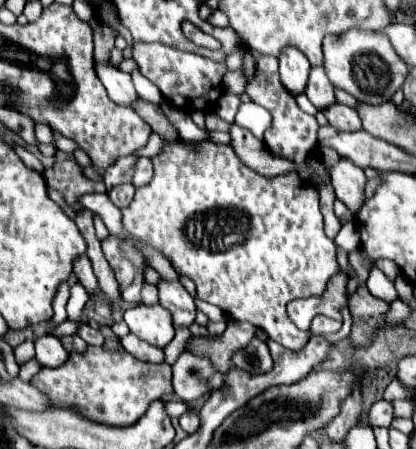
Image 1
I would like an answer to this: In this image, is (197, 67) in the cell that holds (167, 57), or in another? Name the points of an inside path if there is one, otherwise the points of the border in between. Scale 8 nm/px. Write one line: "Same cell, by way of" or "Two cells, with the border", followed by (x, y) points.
Same cell, by way of (181, 67)

